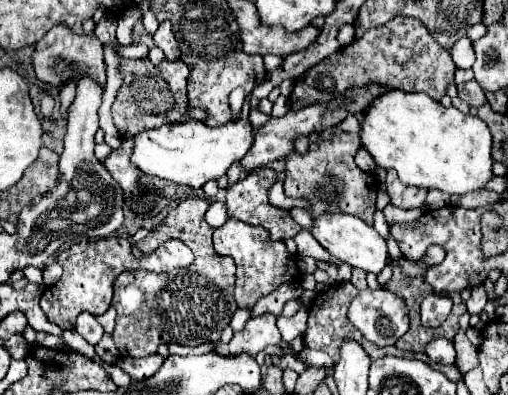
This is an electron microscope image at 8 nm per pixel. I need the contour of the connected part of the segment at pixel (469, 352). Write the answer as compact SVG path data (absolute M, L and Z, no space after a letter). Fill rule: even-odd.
M464 313L460 320L460 330L454 338L456 344L456 366L460 366L462 372L466 372L470 366L478 366L478 350L470 344L470 340L466 338L465 331L469 327L470 314Z

